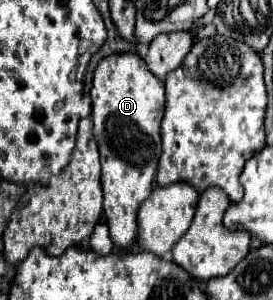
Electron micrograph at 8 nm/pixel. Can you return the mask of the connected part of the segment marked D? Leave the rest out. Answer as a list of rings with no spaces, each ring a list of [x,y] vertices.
[[[131,52],[111,54],[99,60],[95,74],[93,74],[93,86],[91,86],[91,106],[93,106],[93,134],[99,144],[101,152],[101,188],[105,194],[103,210],[107,218],[107,226],[111,232],[111,240],[117,248],[129,248],[137,242],[137,210],[139,204],[151,194],[157,162],[161,156],[161,136],[159,136],[159,124],[165,110],[165,88],[161,80],[155,80],[147,64]]]

